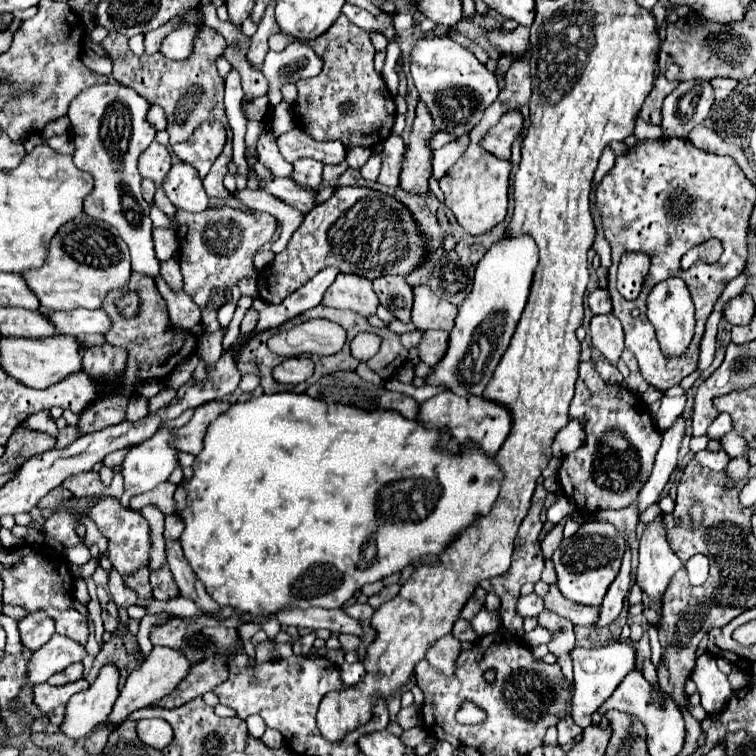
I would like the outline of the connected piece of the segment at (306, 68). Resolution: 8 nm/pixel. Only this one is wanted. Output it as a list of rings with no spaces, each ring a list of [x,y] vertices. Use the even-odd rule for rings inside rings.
[[[292,42],[282,52],[268,52],[262,72],[268,80],[268,98],[272,106],[282,102],[280,88],[288,82],[312,78],[322,72],[322,58],[304,42]]]

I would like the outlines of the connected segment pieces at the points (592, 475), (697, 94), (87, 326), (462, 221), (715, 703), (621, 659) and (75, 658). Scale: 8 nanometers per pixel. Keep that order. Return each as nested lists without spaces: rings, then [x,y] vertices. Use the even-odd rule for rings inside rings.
[[[580,362],[580,376],[576,382],[574,400],[570,404],[570,416],[586,418],[586,440],[576,452],[562,458],[562,466],[558,470],[558,480],[560,480],[560,486],[566,488],[566,496],[570,498],[570,494],[572,494],[578,508],[582,502],[588,512],[596,512],[598,508],[600,510],[626,508],[628,504],[632,504],[638,498],[640,488],[650,478],[650,468],[654,464],[658,444],[662,442],[662,436],[658,434],[658,430],[654,426],[648,406],[644,404],[644,400],[640,396],[632,394],[622,384],[620,386],[606,384],[600,378],[598,370],[594,368],[594,362]]]
[[[690,80],[690,82],[680,82],[672,94],[666,96],[664,100],[664,120],[662,120],[662,130],[666,138],[686,138],[688,132],[702,124],[704,118],[708,116],[710,108],[714,104],[714,90],[710,82],[706,80]]]
[[[76,308],[68,312],[48,312],[46,318],[58,332],[74,338],[82,334],[106,334],[110,330],[110,318],[102,308],[98,310]]]
[[[472,140],[460,160],[442,176],[440,188],[446,196],[446,206],[454,212],[456,222],[470,236],[480,236],[492,230],[506,218],[508,210],[508,176],[510,162],[490,156],[480,148],[478,140]]]
[[[708,652],[696,660],[696,668],[690,678],[696,682],[702,708],[708,714],[720,712],[732,697],[732,688],[726,674],[718,670],[716,658]]]
[[[610,644],[598,650],[574,648],[574,696],[572,696],[572,720],[580,728],[586,728],[592,722],[592,714],[600,708],[600,704],[618,688],[622,678],[634,670],[636,654],[632,644]]]
[[[54,634],[48,644],[36,650],[28,660],[26,670],[26,686],[46,682],[52,674],[62,672],[66,666],[74,662],[82,662],[86,656],[86,648],[74,644],[74,640],[66,636]]]

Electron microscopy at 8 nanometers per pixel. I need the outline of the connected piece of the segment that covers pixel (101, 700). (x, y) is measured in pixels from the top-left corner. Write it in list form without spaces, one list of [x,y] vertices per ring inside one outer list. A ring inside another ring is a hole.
[[[114,664],[104,666],[88,690],[70,698],[60,732],[68,738],[86,738],[94,728],[98,728],[108,718],[118,698],[118,680],[118,668]]]

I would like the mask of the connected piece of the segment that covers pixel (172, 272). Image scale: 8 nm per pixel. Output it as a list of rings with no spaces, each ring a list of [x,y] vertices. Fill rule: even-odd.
[[[170,258],[160,262],[160,274],[164,276],[164,280],[172,286],[172,288],[182,288],[182,274],[178,268],[178,260]]]

